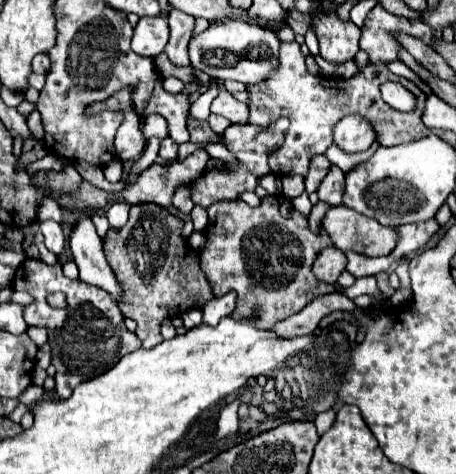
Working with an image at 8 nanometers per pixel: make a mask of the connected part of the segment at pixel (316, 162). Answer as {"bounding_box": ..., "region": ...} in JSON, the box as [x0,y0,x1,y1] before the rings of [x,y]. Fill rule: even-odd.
{"bounding_box":[304,154,330,194],"region":[[[322,154],[315,155],[311,159],[308,174],[306,174],[306,178],[304,178],[304,184],[306,184],[306,192],[308,192],[308,194],[312,194],[312,192],[318,188],[320,180],[326,176],[328,168],[330,168],[330,162],[328,162]]]}

